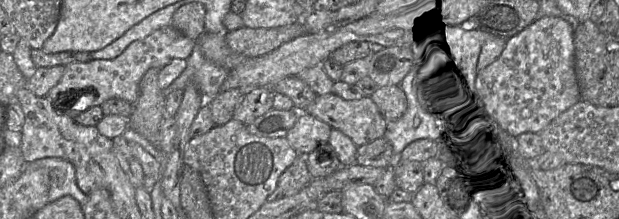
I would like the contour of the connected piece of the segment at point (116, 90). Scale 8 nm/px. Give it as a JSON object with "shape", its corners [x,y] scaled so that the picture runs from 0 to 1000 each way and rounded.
{"shape":[[[278,114],[250,137],[228,183],[208,201],[204,224],[184,269],[150,269],[137,288],[118,283],[105,301],[97,370],[79,411],[76,443],[87,489],[108,493],[102,475],[103,429],[124,416],[131,438],[149,416],[155,447],[155,484],[162,484],[178,447],[199,452],[215,475],[223,447],[225,379],[242,311],[260,315],[283,265],[304,269],[317,205],[317,187],[299,164]]]}

